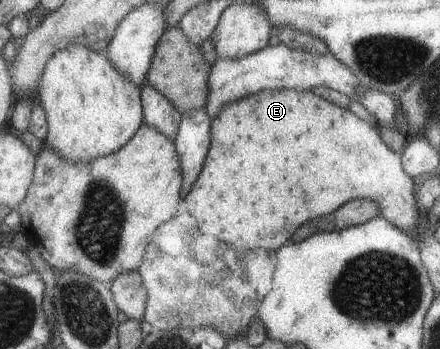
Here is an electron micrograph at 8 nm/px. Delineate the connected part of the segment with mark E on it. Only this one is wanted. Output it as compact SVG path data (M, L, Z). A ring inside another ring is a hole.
M311 89L303 91L287 90L265 90L252 93L249 97L239 98L234 102L229 102L225 106L221 106L221 110L217 112L217 116L210 120L210 144L205 161L203 162L201 172L197 176L197 180L193 180L189 192L185 192L185 196L181 201L182 208L187 210L193 220L197 222L199 231L203 234L213 236L225 244L229 244L232 248L239 251L248 250L249 248L265 248L265 250L277 250L283 242L289 242L287 238L292 236L297 228L312 220L313 218L323 217L330 214L345 202L353 199L368 199L379 206L380 216L406 232L409 236L415 236L417 226L424 224L422 212L417 208L416 198L414 197L416 180L405 174L402 168L400 153L390 150L381 141L379 134L380 127L376 127L368 121L357 118L348 109L339 108L319 96L315 96Z

